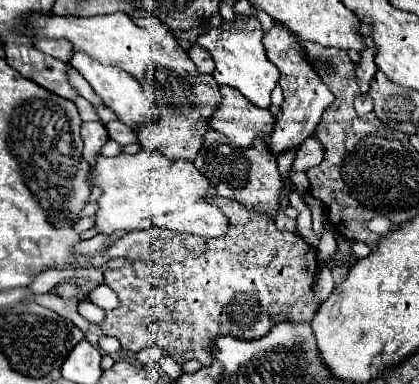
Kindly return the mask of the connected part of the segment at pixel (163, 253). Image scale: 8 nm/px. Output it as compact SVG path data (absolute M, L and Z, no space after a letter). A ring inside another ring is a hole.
M215 197L213 201L231 221L231 229L223 237L207 239L153 227L125 233L105 251L105 257L131 259L131 263L123 269L105 269L105 283L115 289L121 305L107 311L105 321L99 325L105 335L119 339L123 349L139 353L145 347L159 345L177 363L197 359L209 367L213 363L211 347L219 337L231 335L243 341L257 341L279 321L311 321L311 315L317 311L317 299L313 293L319 271L315 249L311 249L299 233L279 231L271 219L251 215L251 211L247 211L241 203L223 197ZM139 261L147 261L147 269L143 269L141 275Z

